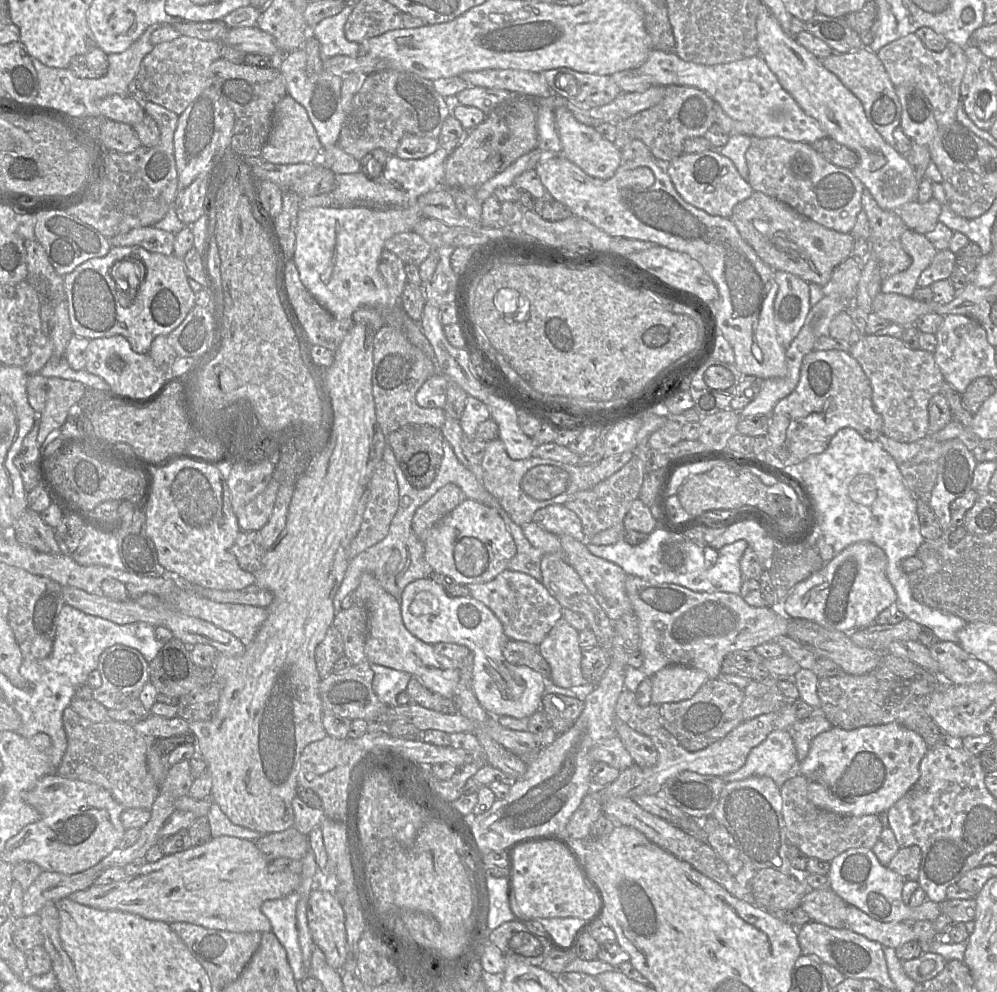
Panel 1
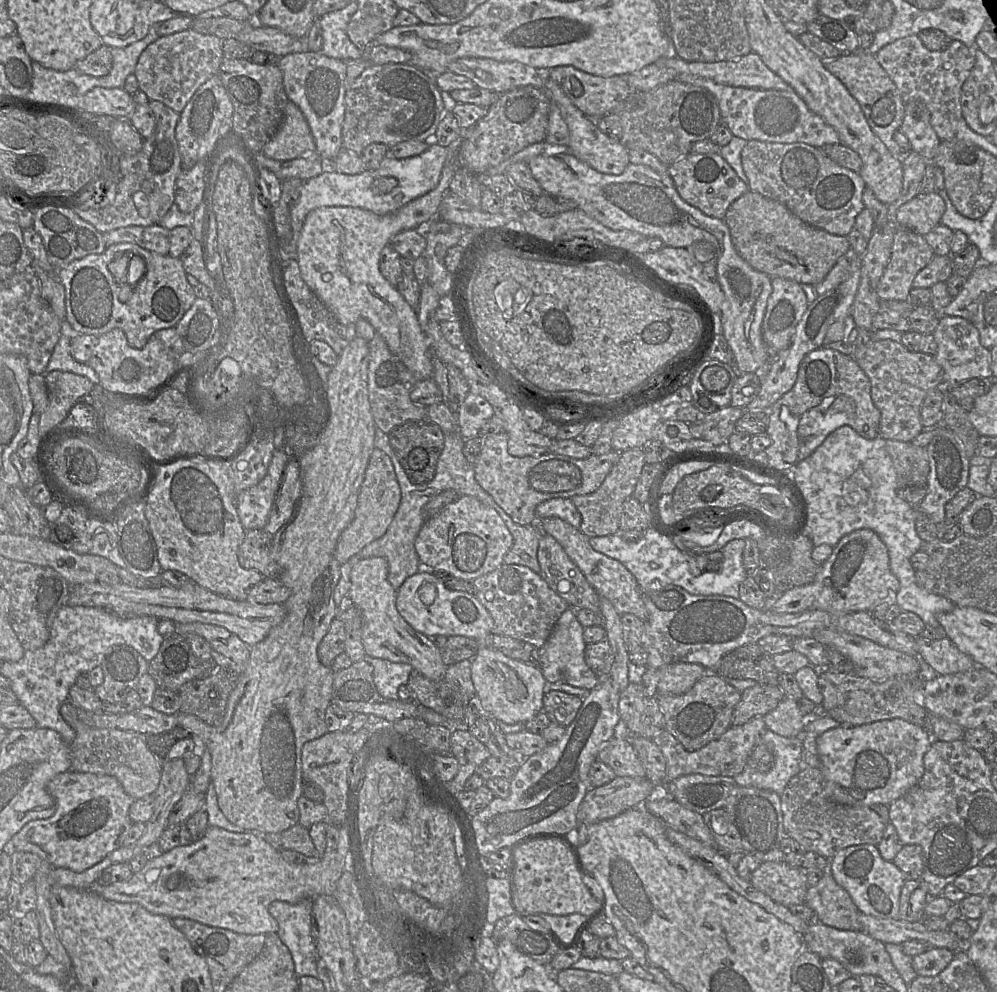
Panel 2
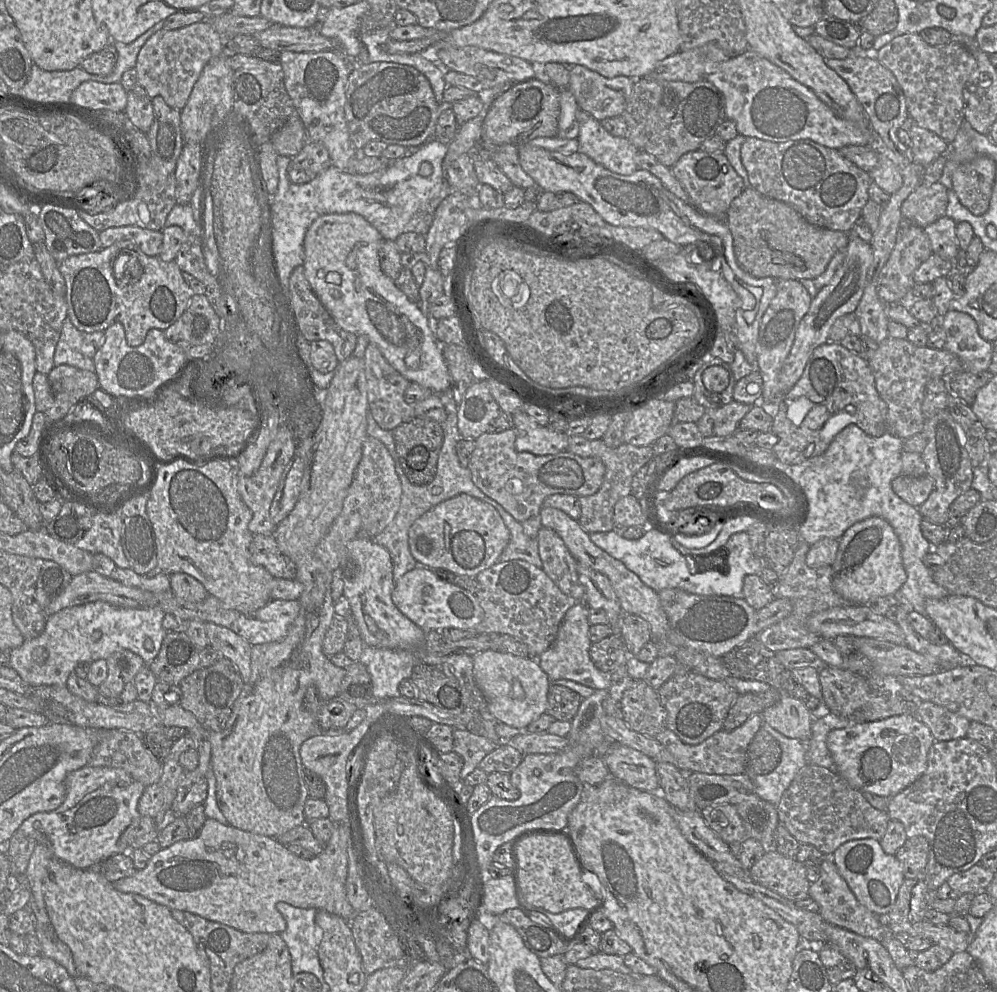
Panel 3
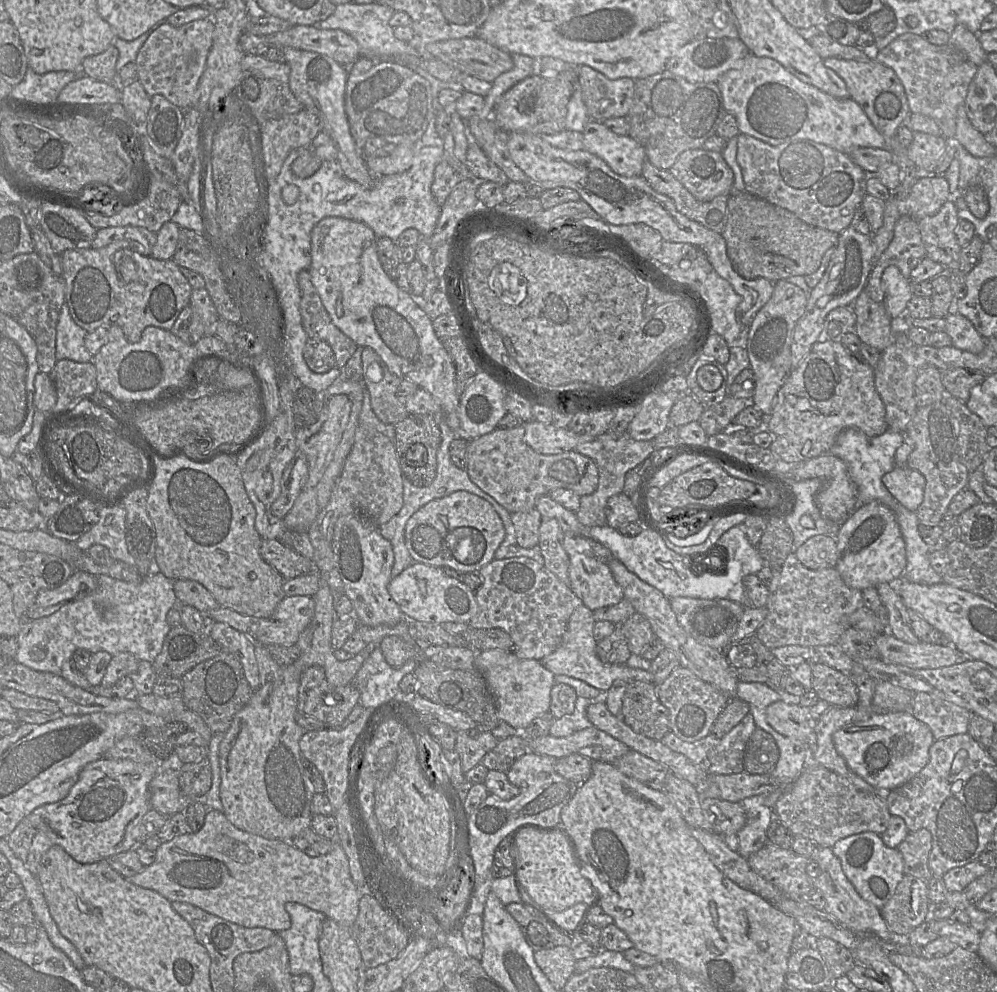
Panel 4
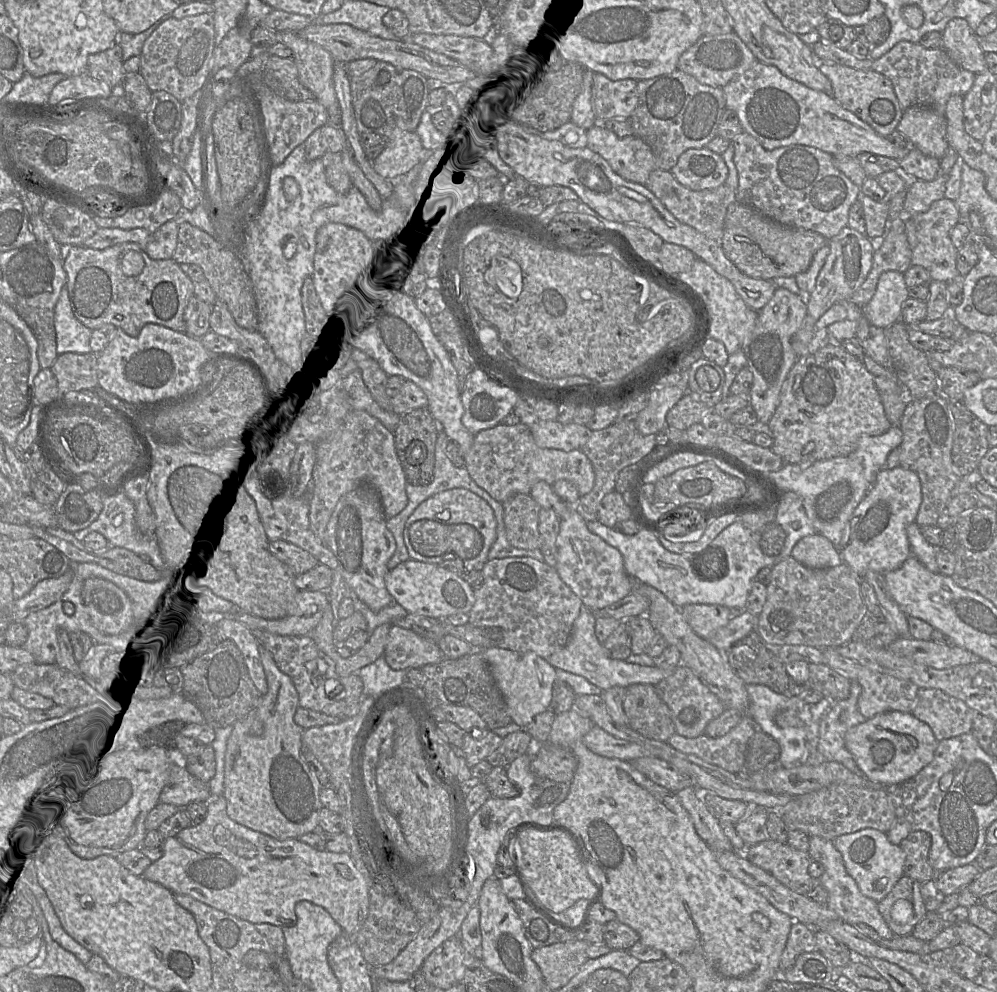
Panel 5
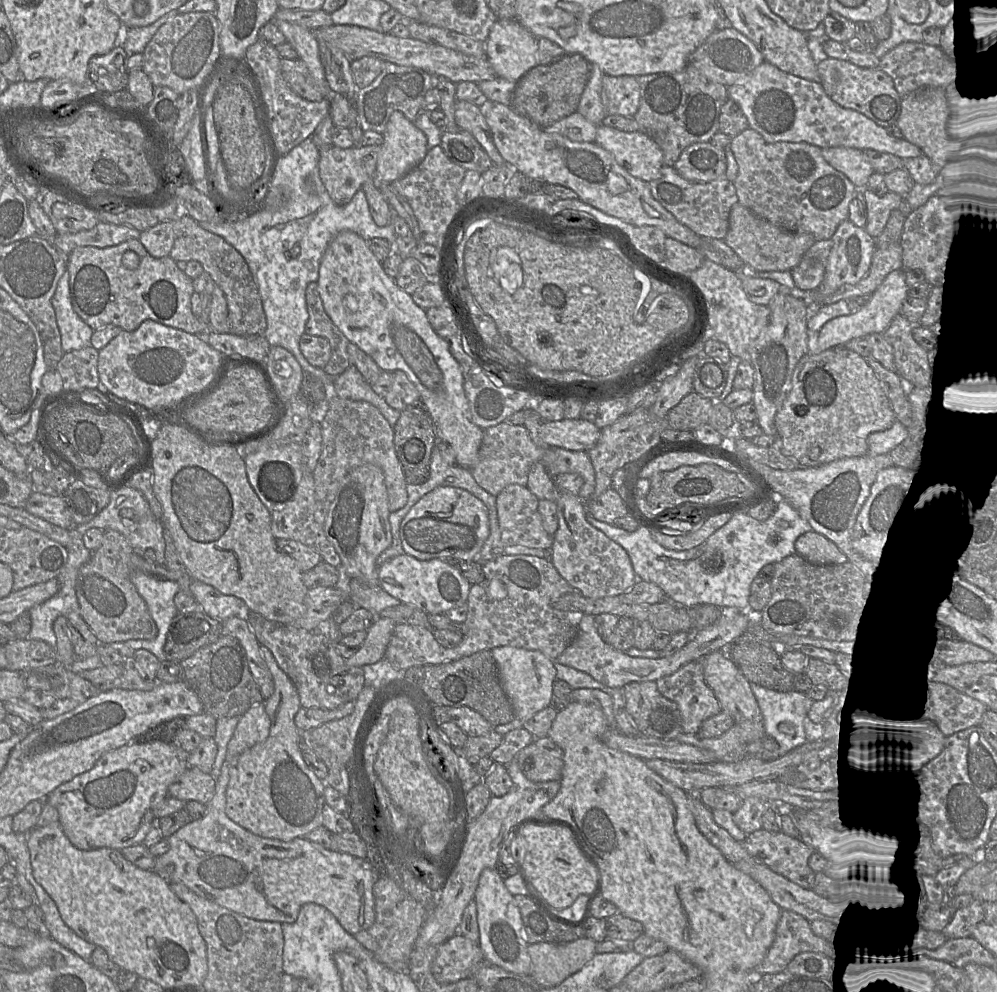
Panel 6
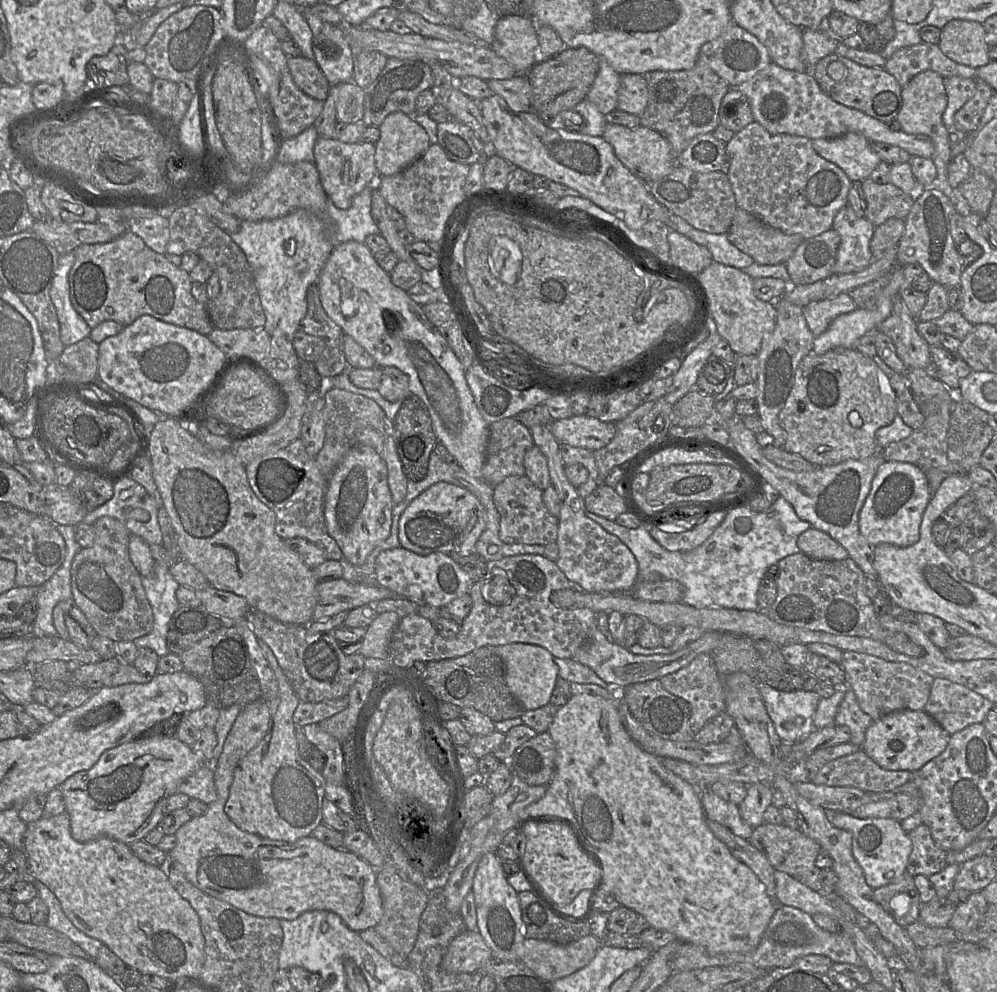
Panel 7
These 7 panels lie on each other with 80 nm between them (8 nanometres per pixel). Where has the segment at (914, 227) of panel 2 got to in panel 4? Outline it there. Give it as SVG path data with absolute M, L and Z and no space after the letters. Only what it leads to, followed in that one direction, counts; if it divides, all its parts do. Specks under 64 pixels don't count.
M923 174L913 184L908 196L898 199L899 212L919 220L935 215L950 198L949 184L944 176Z

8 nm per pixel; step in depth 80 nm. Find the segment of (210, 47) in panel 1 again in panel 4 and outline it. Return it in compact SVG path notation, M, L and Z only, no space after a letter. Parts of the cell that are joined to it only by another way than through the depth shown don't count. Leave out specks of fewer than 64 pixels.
M207 18L180 27L165 23L151 33L140 48L135 61L138 79L146 93L150 97L162 95L182 110L190 108L213 45L214 29L213 18Z

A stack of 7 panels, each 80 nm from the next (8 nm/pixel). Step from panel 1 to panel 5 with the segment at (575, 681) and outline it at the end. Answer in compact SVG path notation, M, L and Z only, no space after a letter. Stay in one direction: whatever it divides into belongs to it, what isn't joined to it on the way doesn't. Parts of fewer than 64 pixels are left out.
M584 605L579 616L574 621L569 640L559 651L556 651L545 659L555 669L559 668L566 672L582 676L593 685L606 691L612 687L620 686L627 688L632 684L657 685L658 682L671 675L675 669L662 669L657 666L642 666L610 658L595 635L595 614Z

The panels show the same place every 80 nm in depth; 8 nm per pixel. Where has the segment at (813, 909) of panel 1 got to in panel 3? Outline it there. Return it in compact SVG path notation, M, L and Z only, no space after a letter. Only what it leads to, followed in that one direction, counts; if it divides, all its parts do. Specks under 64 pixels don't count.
M825 856L818 867L820 877L810 884L808 896L819 905L819 914L827 923L861 936L874 938L881 944L885 939L898 937L886 926L885 919L871 912L857 900L834 864L833 856Z

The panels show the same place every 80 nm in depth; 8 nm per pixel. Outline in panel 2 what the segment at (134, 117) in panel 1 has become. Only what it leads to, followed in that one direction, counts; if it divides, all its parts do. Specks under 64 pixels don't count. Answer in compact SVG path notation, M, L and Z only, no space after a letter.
M95 87L84 96L84 112L129 120L135 111L132 95L123 88Z

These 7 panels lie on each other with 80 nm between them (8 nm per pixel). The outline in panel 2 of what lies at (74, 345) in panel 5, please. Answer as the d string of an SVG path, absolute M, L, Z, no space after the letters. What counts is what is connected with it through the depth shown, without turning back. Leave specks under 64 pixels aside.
M66 319L63 320L61 323L61 336L46 367L45 375L52 371L60 370L85 376L94 385L99 384L100 380L95 370L87 363L76 361L72 356L71 338L75 333L69 322Z

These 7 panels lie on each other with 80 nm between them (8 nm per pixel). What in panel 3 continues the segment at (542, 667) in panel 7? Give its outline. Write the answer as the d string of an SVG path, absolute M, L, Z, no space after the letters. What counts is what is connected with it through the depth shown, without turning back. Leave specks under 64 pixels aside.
M485 650L473 656L473 678L486 700L488 710L499 722L525 729L547 712L547 692L551 681L537 659Z

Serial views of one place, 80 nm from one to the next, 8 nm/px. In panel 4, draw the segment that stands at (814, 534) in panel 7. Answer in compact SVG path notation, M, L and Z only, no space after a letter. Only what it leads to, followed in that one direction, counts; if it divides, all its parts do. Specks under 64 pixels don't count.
M812 536L798 547L794 554L808 569L834 568L837 563L837 543L835 536Z

